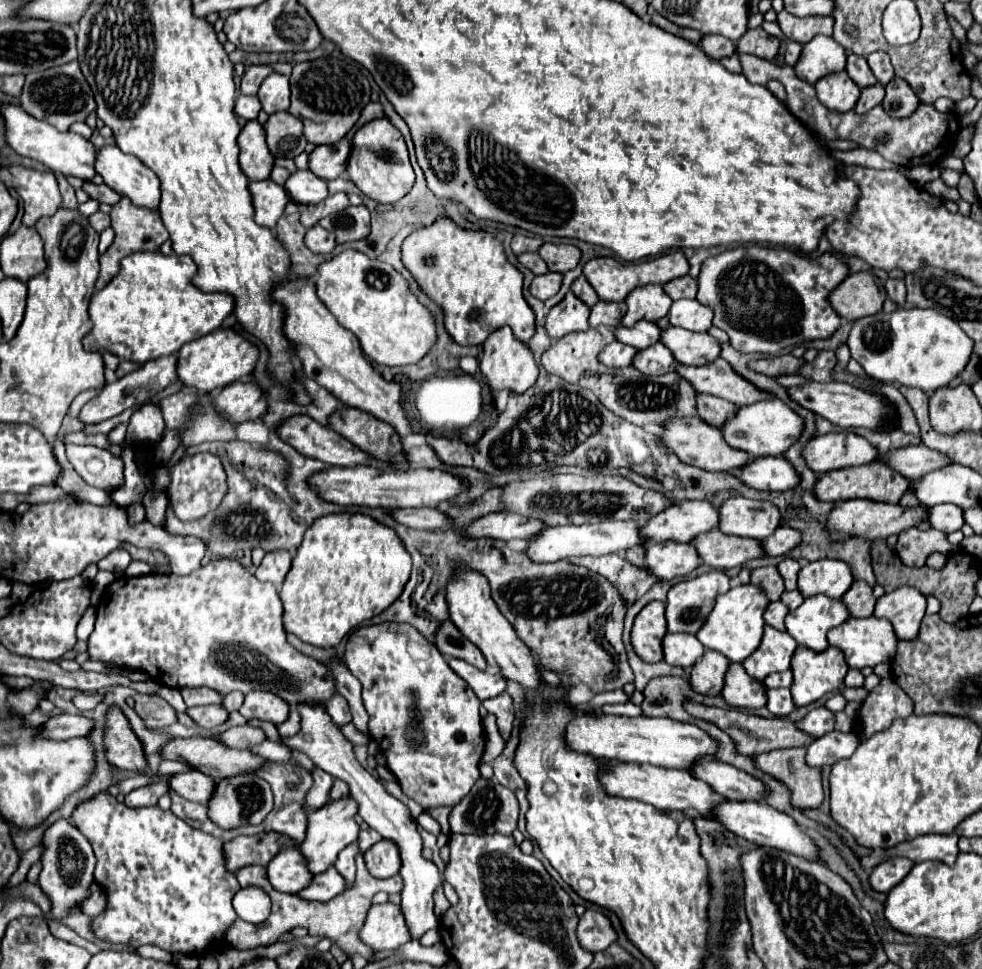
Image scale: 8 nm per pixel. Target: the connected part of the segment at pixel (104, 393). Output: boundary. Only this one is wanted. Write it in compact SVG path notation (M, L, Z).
M171 355L171 357L159 357L159 361L147 361L145 365L141 365L141 369L133 371L133 373L127 373L125 377L117 379L115 383L107 383L97 397L93 397L89 403L83 405L81 413L79 413L79 419L81 423L85 425L95 425L95 423L101 423L105 419L111 419L119 413L123 413L125 409L129 407L135 407L135 405L143 405L147 403L151 397L155 397L157 393L161 393L165 387L169 387L171 383L175 383L179 377L177 377L177 355Z

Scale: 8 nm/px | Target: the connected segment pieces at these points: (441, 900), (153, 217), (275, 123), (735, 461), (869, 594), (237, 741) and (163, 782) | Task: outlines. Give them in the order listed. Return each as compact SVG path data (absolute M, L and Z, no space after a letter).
M439 889L439 893L435 893L435 915L437 915L437 917L445 915L449 907L451 907L451 903L447 901L447 897L445 897L443 889Z
M125 197L119 203L115 203L111 209L111 227L115 231L115 239L113 239L111 247L99 259L101 271L99 271L99 279L95 285L97 291L101 291L115 277L123 257L127 257L129 253L135 253L135 251L159 251L159 247L169 239L169 233L163 225L159 213L147 213L147 209L135 209L131 205L131 201L127 201Z
M279 111L269 115L263 125L267 133L267 147L275 159L279 157L297 157L305 149L303 125L297 117L291 117L289 111Z
M689 417L689 419L679 419L679 421L671 421L671 425L665 425L665 445L687 465L699 467L699 469L707 469L707 471L739 471L741 465L747 465L753 461L751 455L747 455L745 451L733 449L731 445L727 445L723 433L719 429L715 429L713 425L707 425L703 419L699 417Z
M855 581L851 589L841 597L841 601L847 605L851 617L871 617L873 615L873 607L875 607L873 589L863 581Z
M249 723L229 727L221 737L221 741L227 747L235 747L235 749L249 749L249 747L261 745L265 739L267 739L265 731L261 727L253 727Z
M163 775L163 777L159 777L159 781L151 783L151 785L133 789L125 797L125 805L127 807L149 807L149 805L157 805L159 797L169 791L169 779L171 779L171 775Z

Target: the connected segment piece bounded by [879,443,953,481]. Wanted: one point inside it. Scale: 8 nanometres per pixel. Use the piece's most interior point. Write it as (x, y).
(913, 462)

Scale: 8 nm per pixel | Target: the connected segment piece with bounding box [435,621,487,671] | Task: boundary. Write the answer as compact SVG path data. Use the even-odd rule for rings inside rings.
M441 621L435 633L435 647L443 653L443 657L459 657L481 671L487 669L483 653L479 653L479 649L459 633L453 621Z

